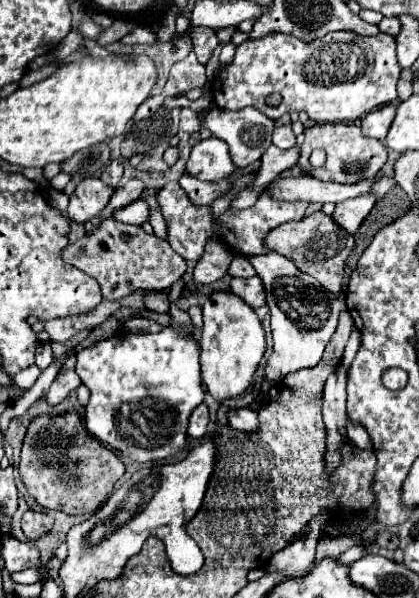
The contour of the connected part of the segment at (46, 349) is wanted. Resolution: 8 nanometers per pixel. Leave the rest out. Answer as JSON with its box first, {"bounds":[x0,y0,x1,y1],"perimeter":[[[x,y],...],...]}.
{"bounds":[36,343,54,369],"perimeter":[[[40,343],[38,351],[36,351],[36,365],[40,369],[46,369],[50,363],[54,361],[54,355],[52,355],[52,349],[48,343]]]}

